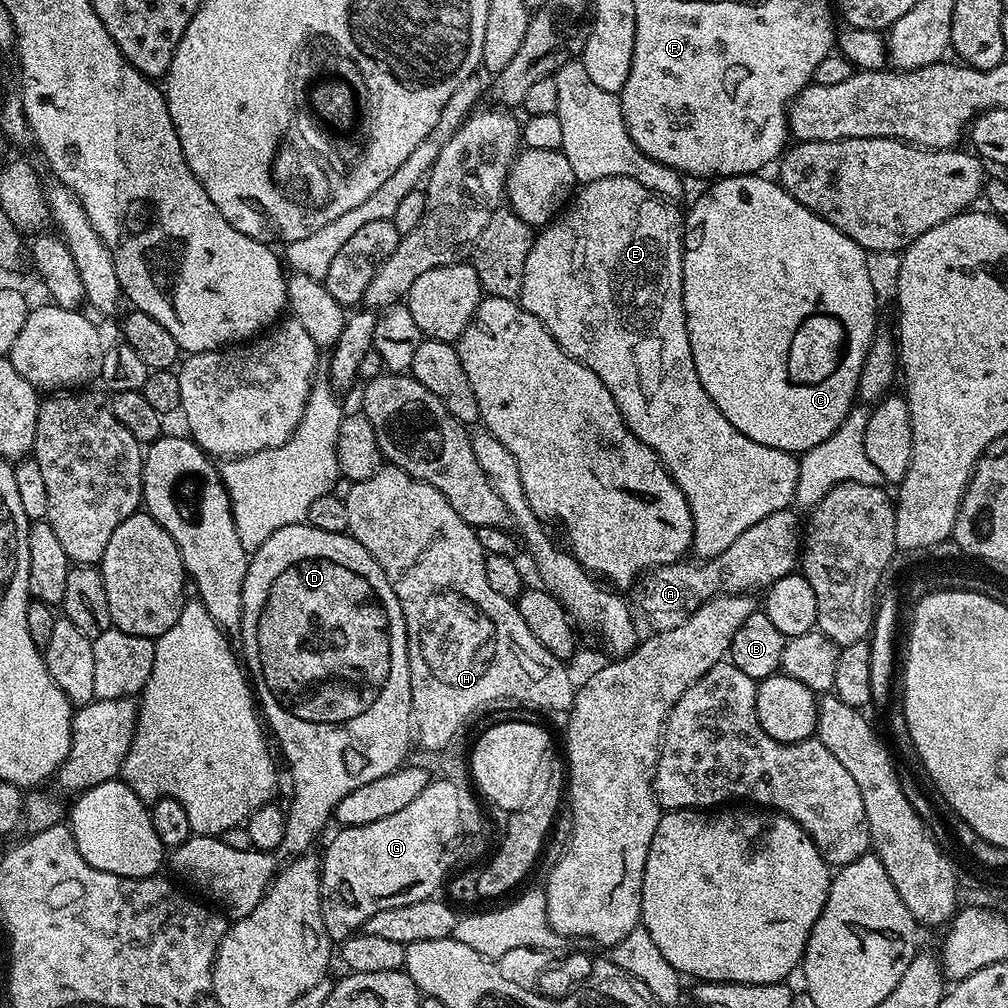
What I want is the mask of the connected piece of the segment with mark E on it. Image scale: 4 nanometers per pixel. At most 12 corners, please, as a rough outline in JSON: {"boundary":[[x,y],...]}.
{"boundary":[[621,176],[535,233],[518,303],[682,490],[707,561],[800,462],[694,370],[675,203]]}

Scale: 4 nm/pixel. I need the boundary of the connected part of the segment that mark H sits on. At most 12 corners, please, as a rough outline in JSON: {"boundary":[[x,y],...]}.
{"boundary":[[382,466],[348,532],[408,631],[439,753],[491,700],[572,707],[569,665],[486,579],[476,529]]}

